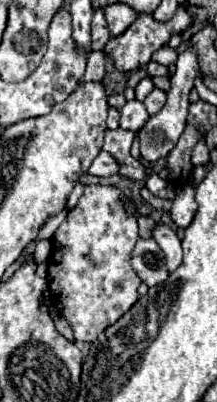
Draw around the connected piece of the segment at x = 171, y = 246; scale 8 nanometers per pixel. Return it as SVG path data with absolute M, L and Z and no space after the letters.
M156 224L150 230L150 236L162 248L162 252L166 256L166 268L170 272L176 270L182 264L182 248L180 248L180 240L178 240L174 228L172 226L166 226L166 224Z

